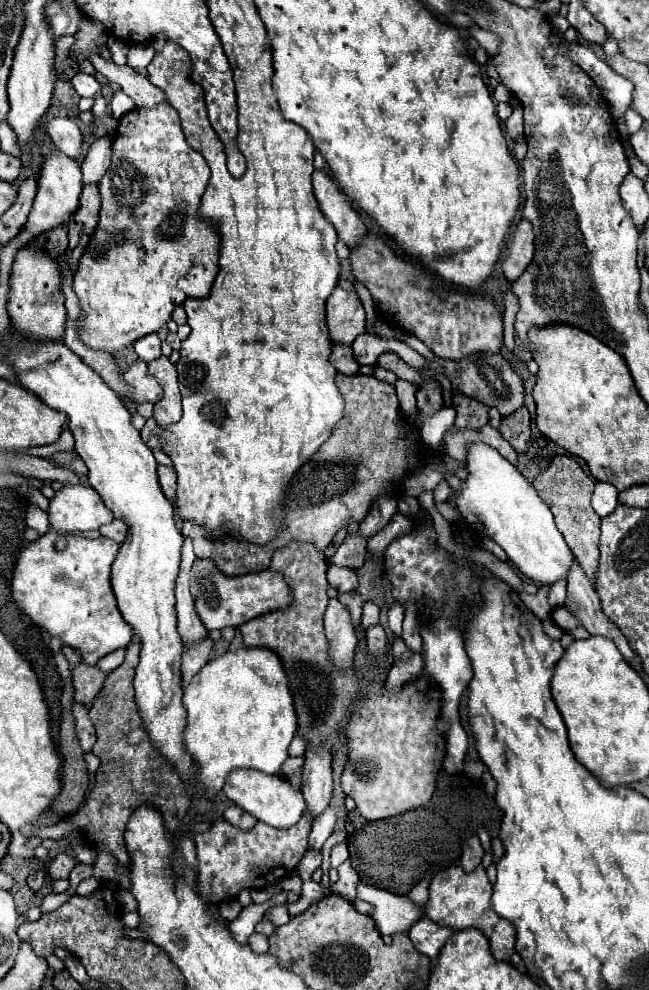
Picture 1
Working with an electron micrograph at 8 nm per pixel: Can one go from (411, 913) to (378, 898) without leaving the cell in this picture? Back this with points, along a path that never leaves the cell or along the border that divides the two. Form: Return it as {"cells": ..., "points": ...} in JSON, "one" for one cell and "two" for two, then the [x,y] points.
{"cells":"one","points":[[394,904]]}

